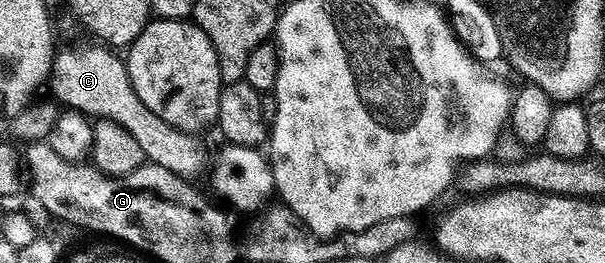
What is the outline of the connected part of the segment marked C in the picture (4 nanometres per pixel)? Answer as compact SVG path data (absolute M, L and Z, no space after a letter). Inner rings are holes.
M99 42L91 44L71 44L68 48L60 47L51 63L49 75L50 95L64 109L82 112L88 118L112 120L117 126L125 126L129 134L141 146L144 157L157 166L165 166L173 174L184 178L195 178L208 163L207 152L198 135L188 134L169 126L141 98L137 98L137 90L133 90L133 82L127 73L127 65L119 60L110 47Z

